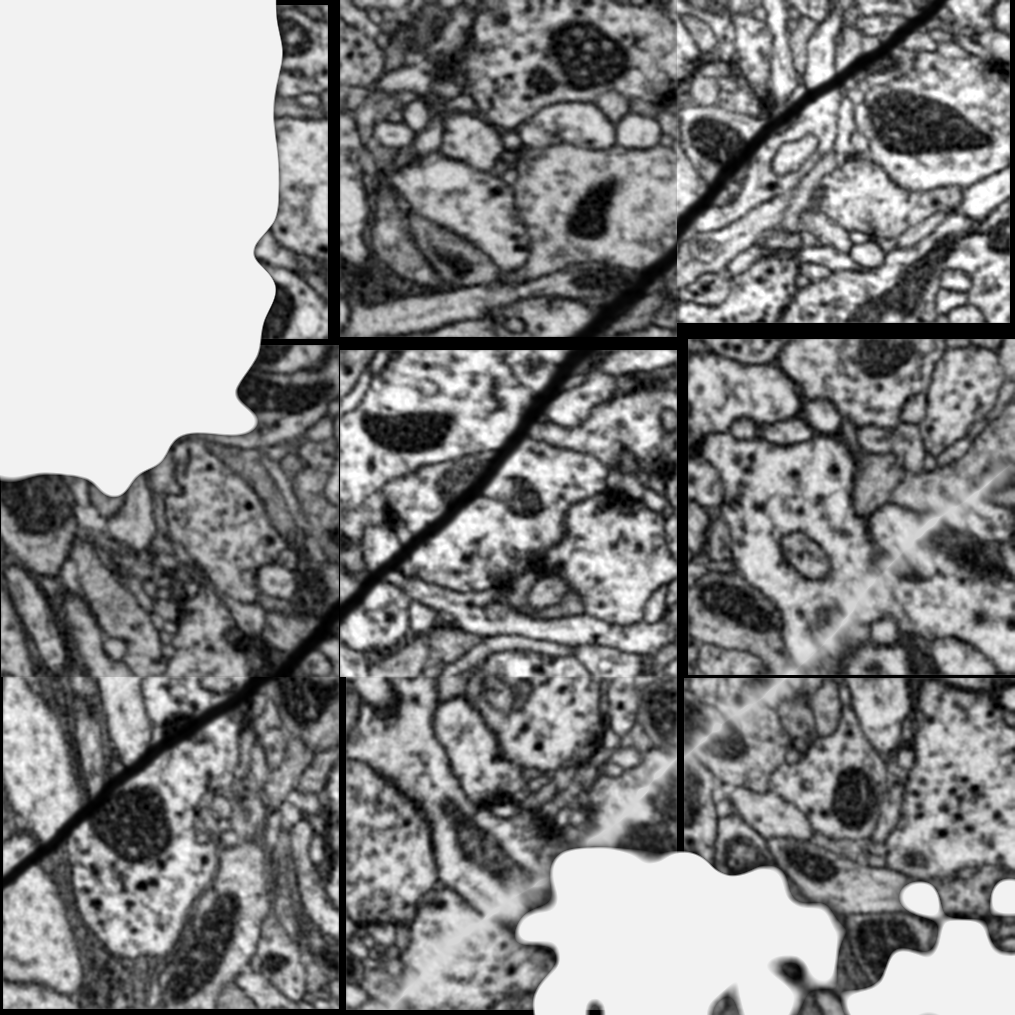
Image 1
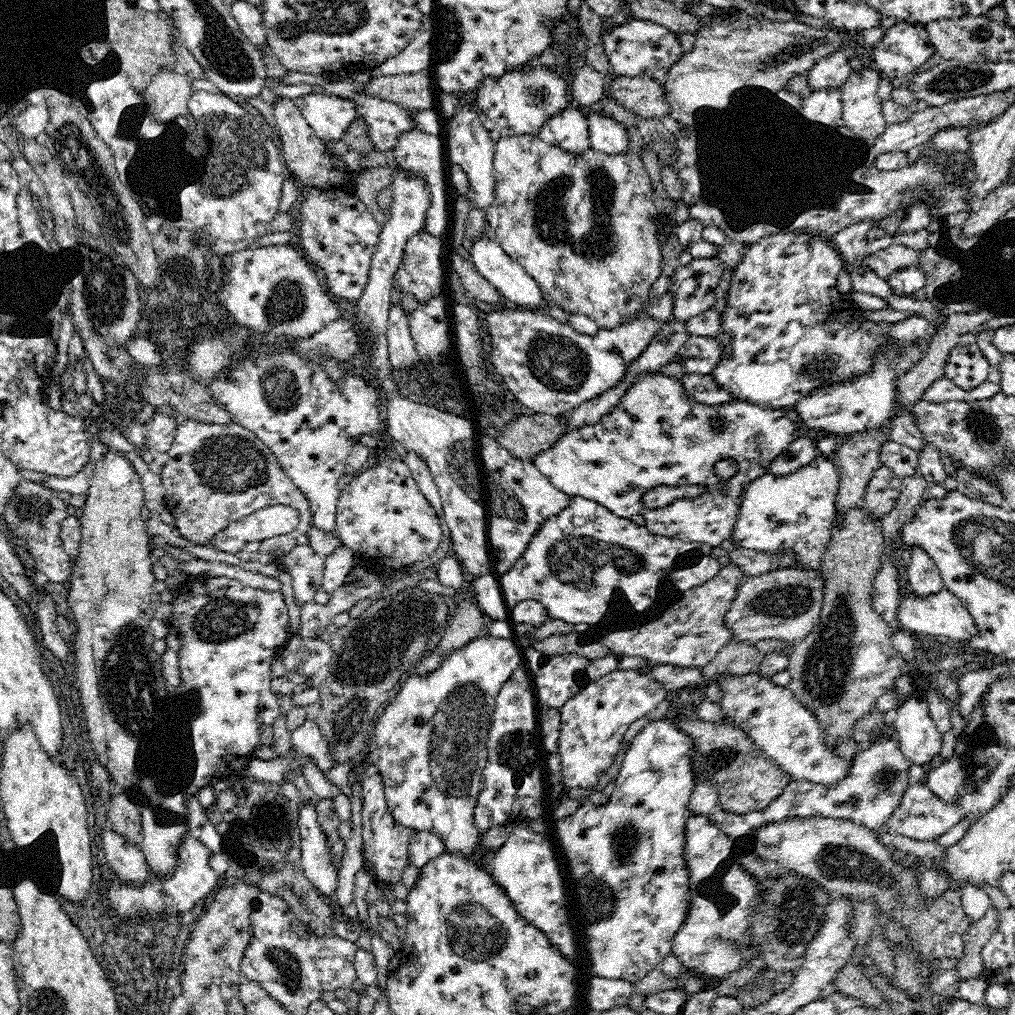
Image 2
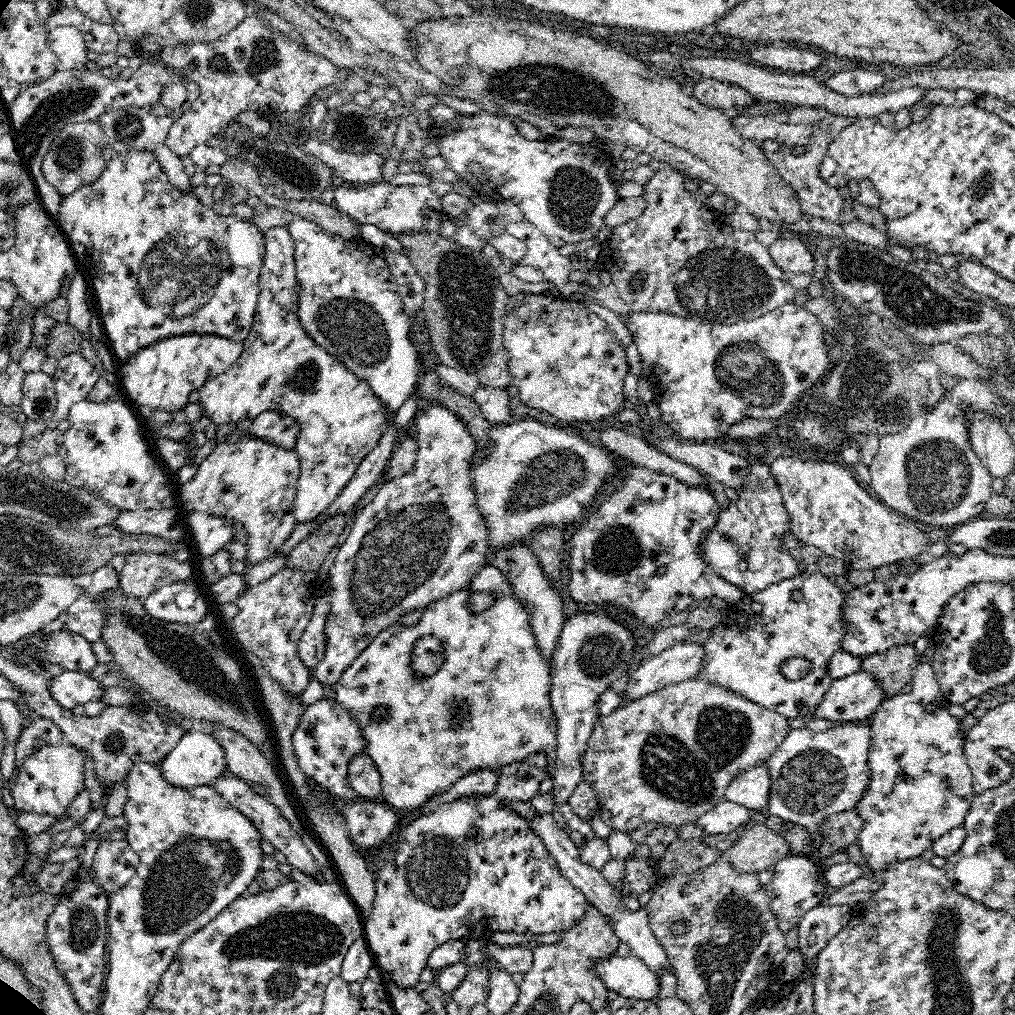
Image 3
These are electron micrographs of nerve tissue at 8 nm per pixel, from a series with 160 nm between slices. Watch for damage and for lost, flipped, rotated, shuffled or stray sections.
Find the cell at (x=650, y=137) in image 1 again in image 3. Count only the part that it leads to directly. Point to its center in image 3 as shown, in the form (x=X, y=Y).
(x=725, y=817)

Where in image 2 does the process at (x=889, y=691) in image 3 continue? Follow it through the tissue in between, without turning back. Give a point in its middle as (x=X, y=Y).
(x=415, y=91)

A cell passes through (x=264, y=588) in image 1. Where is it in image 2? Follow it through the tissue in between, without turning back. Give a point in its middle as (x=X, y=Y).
(x=303, y=562)

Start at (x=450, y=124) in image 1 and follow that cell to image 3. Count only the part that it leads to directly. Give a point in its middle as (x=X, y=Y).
(x=744, y=650)

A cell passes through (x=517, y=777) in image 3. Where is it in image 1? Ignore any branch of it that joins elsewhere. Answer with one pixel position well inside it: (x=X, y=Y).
(x=712, y=289)

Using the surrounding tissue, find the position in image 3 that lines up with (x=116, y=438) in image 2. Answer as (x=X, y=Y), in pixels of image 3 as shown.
(x=807, y=222)

